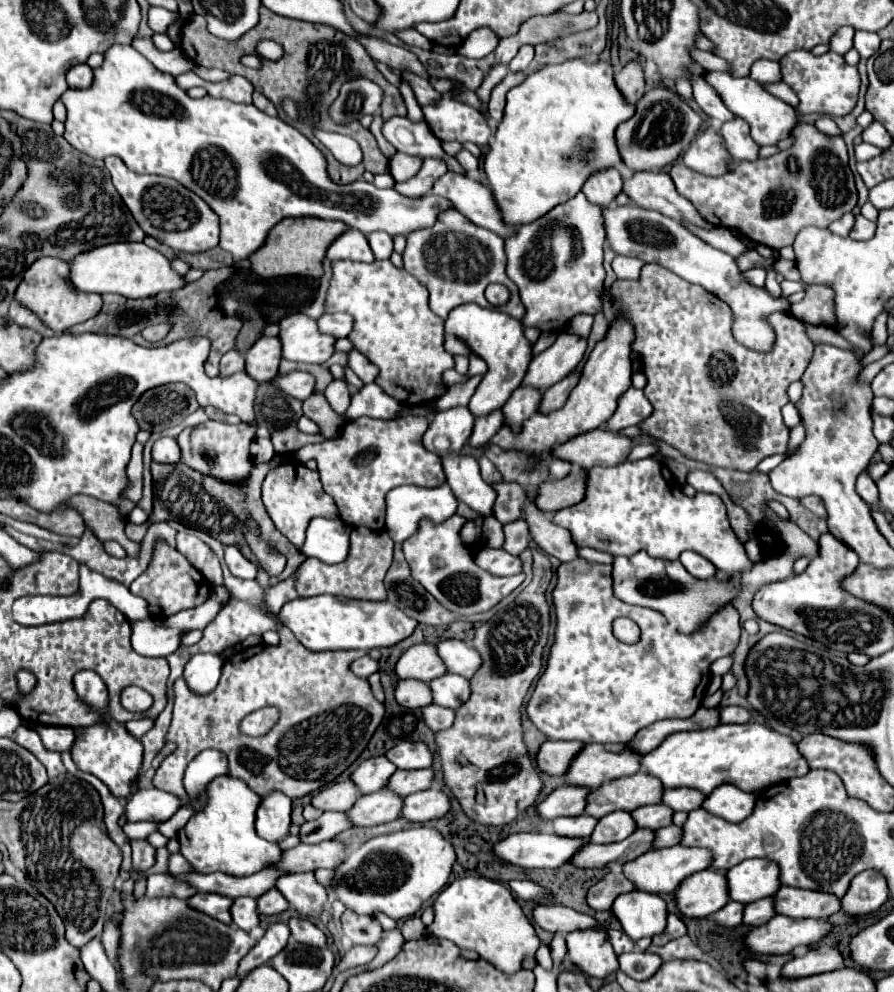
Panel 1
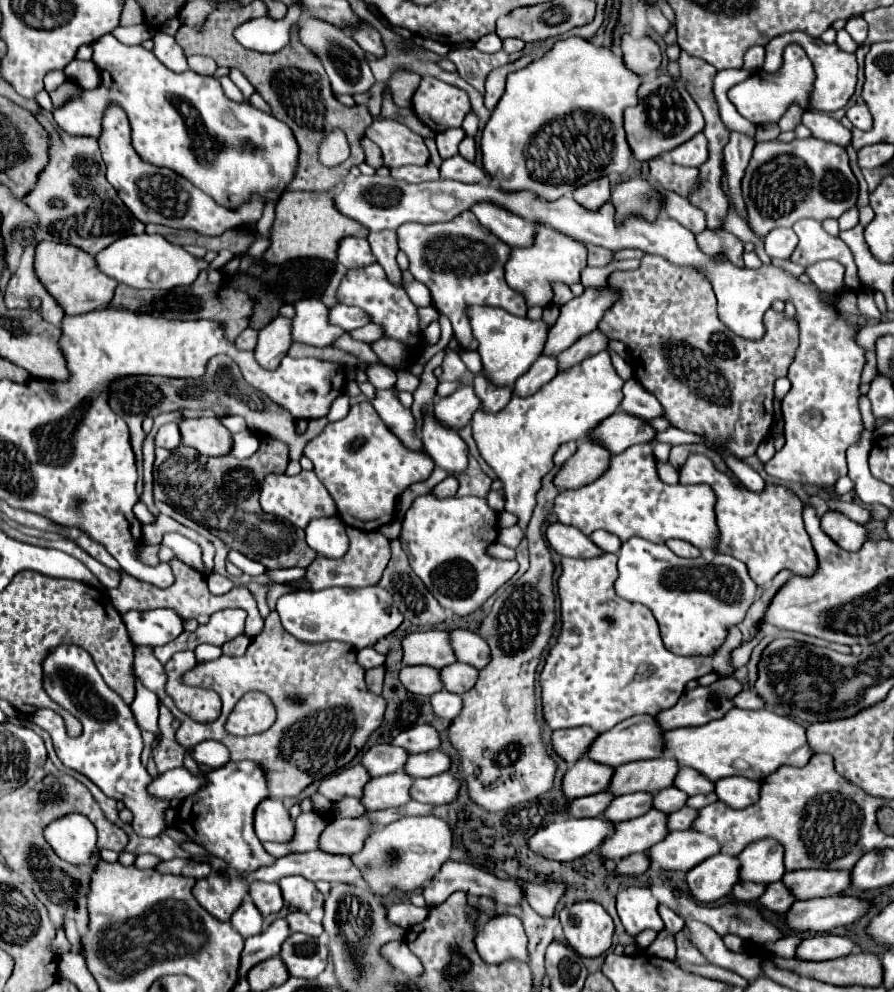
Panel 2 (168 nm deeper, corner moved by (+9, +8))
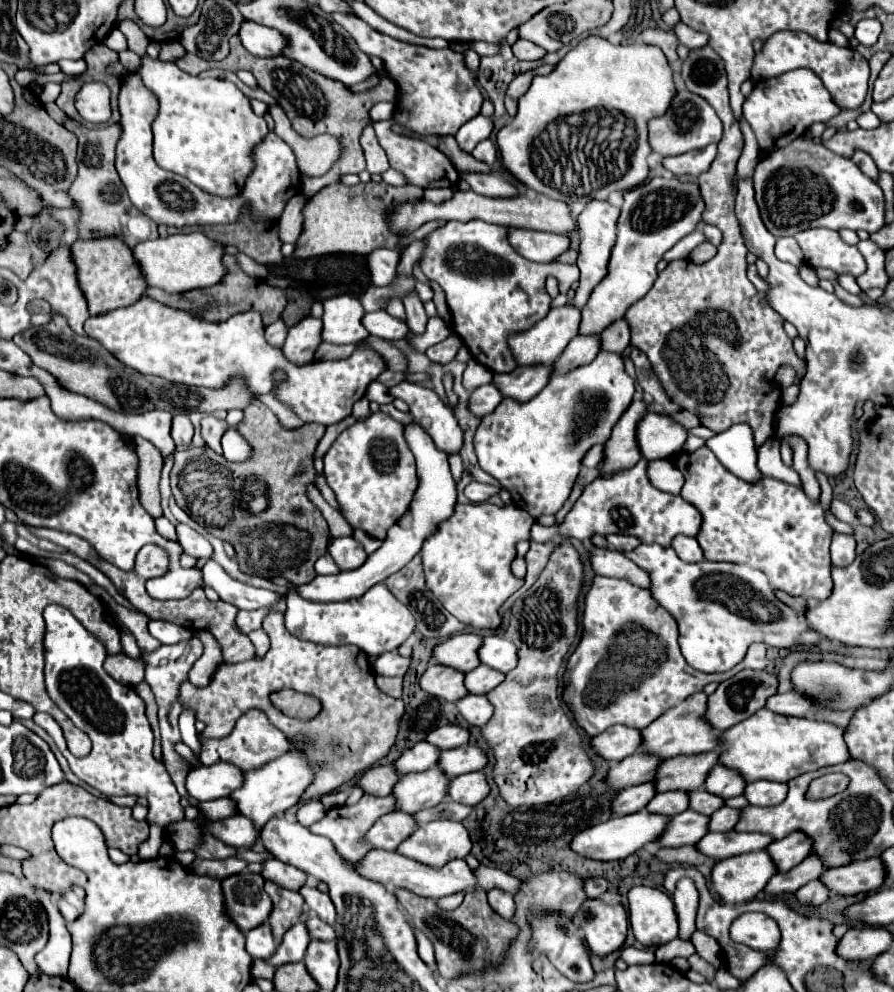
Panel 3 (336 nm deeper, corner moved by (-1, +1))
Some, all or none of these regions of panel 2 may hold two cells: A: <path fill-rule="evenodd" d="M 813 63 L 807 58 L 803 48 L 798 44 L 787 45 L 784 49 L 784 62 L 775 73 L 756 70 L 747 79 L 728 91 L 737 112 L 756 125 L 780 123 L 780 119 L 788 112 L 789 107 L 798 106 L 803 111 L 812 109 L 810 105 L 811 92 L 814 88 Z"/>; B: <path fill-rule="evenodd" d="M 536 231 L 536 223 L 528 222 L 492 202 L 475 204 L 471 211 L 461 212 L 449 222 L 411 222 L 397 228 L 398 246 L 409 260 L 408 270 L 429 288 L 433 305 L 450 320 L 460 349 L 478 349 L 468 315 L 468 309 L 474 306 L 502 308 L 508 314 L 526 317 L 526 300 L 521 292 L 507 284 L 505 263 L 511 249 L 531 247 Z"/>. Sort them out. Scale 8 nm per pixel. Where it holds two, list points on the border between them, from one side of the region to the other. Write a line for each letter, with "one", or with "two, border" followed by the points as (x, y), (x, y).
A: one
B: two, border (469, 211), (486, 229), (512, 248)

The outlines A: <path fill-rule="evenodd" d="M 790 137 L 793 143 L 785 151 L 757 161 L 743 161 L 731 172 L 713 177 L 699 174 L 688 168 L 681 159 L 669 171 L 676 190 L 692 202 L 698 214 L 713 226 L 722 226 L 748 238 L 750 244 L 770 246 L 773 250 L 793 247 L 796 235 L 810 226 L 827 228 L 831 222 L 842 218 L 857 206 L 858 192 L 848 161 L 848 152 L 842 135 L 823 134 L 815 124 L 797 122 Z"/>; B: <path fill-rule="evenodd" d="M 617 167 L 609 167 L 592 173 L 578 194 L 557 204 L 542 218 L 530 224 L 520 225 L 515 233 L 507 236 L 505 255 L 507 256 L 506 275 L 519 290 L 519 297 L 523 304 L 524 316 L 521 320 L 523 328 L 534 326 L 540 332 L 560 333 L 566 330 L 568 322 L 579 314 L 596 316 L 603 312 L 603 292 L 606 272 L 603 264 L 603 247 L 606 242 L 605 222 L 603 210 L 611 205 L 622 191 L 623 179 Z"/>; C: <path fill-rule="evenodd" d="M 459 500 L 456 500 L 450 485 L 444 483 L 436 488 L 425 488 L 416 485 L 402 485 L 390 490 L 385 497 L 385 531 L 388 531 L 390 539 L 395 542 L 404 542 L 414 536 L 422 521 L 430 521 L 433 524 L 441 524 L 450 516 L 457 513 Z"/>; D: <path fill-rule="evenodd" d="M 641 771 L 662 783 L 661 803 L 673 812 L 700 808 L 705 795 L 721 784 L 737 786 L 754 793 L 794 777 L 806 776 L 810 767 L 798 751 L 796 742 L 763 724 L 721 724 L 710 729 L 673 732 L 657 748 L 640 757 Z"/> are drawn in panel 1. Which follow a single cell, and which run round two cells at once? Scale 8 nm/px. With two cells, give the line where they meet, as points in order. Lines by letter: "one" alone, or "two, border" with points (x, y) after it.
A: one
B: two, border (580, 191), (589, 201), (606, 206)
C: one
D: two, border (664, 789), (690, 787), (699, 790), (704, 795)

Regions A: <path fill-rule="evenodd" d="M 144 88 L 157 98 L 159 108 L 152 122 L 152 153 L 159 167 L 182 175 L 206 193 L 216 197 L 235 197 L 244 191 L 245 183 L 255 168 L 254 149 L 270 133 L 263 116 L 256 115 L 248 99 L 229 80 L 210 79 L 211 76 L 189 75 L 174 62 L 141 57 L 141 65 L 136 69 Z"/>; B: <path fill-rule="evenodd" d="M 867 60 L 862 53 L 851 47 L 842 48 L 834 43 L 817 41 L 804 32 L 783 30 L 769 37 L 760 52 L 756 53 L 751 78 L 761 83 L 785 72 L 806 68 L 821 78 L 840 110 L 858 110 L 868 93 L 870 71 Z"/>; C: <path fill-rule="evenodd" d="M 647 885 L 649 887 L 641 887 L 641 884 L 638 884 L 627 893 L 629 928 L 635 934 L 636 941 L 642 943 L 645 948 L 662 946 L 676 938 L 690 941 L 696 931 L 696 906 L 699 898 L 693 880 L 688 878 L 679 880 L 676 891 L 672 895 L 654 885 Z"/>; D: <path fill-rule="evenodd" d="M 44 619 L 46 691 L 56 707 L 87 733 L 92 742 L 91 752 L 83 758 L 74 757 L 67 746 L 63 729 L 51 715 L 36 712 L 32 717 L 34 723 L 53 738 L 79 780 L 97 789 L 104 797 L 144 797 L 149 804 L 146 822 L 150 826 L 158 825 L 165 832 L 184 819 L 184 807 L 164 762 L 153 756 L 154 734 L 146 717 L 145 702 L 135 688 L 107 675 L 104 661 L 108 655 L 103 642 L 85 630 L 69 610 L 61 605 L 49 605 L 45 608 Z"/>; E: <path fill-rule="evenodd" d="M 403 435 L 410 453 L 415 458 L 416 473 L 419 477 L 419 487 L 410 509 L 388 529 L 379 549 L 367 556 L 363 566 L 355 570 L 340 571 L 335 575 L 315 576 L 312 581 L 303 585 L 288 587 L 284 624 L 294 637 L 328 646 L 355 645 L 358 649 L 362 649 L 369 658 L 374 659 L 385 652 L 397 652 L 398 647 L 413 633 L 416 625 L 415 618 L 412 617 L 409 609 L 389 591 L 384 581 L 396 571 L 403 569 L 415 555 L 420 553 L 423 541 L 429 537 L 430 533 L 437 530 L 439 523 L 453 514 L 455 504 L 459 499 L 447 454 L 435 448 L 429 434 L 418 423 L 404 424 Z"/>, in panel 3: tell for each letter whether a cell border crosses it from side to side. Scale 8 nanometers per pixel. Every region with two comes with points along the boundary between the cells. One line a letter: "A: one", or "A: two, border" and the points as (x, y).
A: one
B: one
C: two, border (671, 895), (676, 914), (678, 937)
D: one
E: two, border (383, 582), (371, 586), (358, 597), (329, 602), (303, 599), (295, 593), (294, 587)

